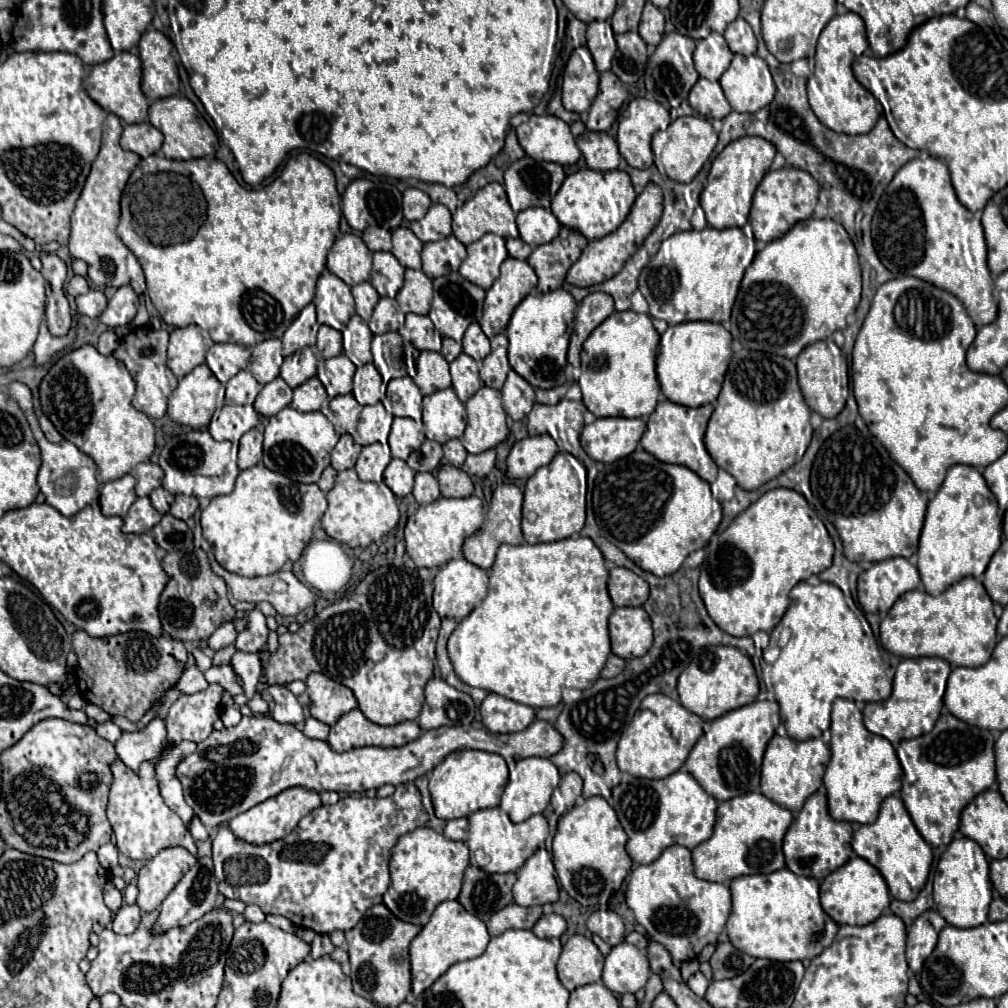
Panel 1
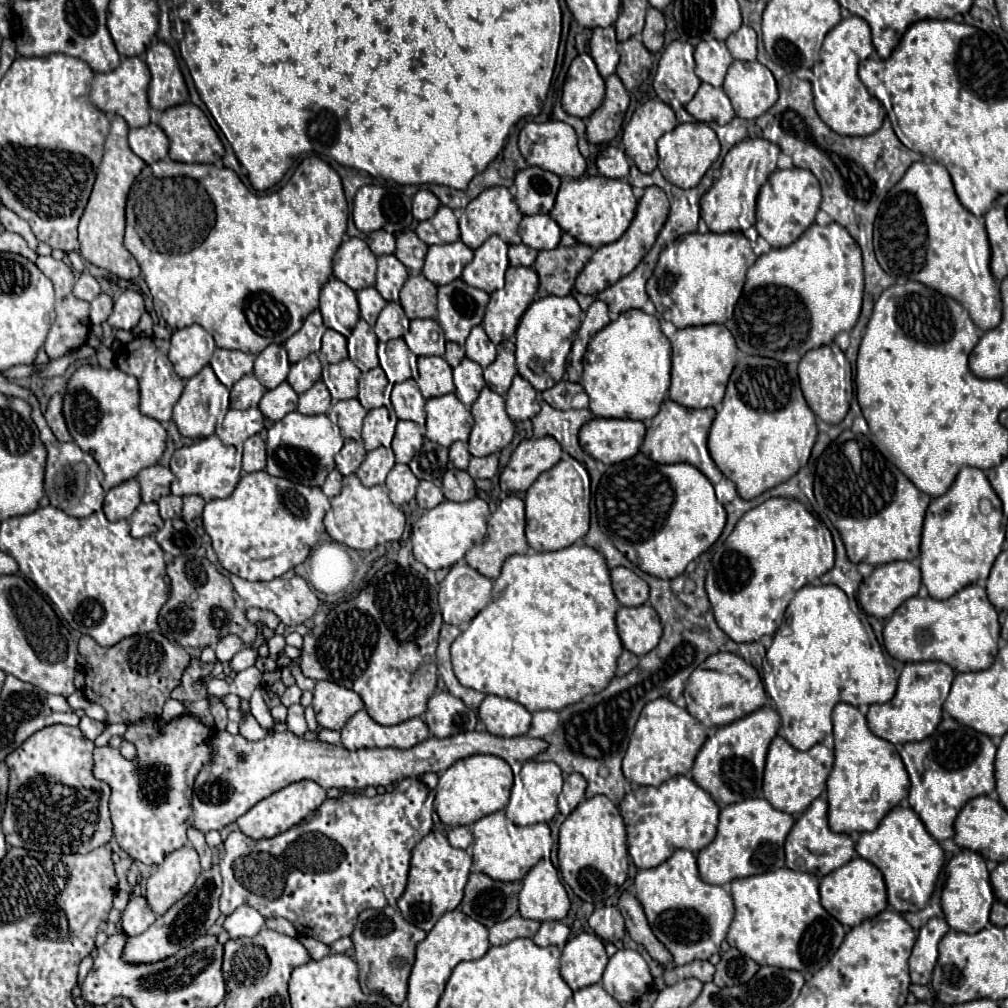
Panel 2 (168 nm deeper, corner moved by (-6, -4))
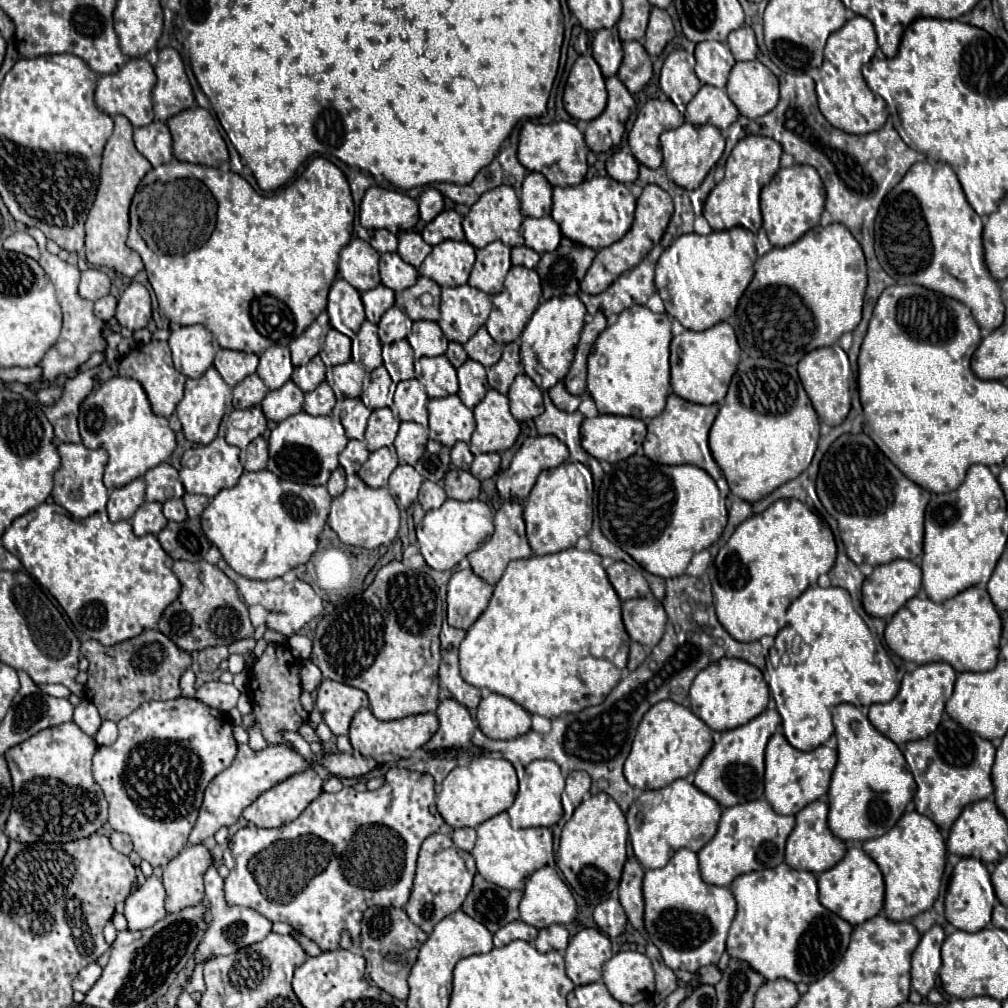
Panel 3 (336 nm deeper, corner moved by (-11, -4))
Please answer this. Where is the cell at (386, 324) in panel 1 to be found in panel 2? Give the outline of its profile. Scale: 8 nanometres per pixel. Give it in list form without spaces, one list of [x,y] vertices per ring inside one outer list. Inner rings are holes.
[[[388,302],[387,307],[381,311],[373,331],[379,341],[397,339],[409,330],[410,320],[407,318],[399,302]]]

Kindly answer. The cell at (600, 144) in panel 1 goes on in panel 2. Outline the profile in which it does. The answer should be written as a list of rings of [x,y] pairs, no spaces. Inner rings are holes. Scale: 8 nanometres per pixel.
[[[601,147],[597,155],[599,173],[613,179],[623,179],[629,175],[629,157],[617,147]]]

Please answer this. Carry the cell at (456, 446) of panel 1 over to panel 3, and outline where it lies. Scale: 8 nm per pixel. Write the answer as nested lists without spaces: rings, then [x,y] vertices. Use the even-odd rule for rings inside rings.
[[[456,443],[452,447],[452,463],[458,469],[466,469],[468,471],[470,465],[472,465],[472,459],[474,459],[474,455],[470,453],[470,447],[466,443]]]

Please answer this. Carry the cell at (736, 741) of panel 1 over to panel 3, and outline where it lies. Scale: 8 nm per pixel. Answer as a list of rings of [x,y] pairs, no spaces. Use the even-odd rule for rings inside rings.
[[[766,709],[746,725],[724,731],[720,735],[720,741],[710,749],[698,767],[694,785],[702,793],[716,799],[722,807],[732,807],[736,803],[746,803],[752,799],[764,799],[764,751],[768,739],[778,731],[780,721],[782,719],[776,709]]]

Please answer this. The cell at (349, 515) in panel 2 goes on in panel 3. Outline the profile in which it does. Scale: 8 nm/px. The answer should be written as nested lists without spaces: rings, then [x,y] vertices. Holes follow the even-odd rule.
[[[350,475],[346,491],[331,503],[327,524],[338,533],[342,543],[376,549],[394,541],[400,527],[400,511],[386,487],[372,489],[358,475]]]

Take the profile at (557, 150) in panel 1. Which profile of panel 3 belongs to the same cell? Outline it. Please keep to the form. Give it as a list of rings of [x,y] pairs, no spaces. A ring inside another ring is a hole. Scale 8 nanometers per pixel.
[[[526,121],[520,129],[518,161],[528,171],[542,173],[554,187],[582,183],[588,171],[587,155],[588,145],[584,141],[584,135],[578,131],[576,125],[572,125],[568,121],[556,121],[550,125]]]

